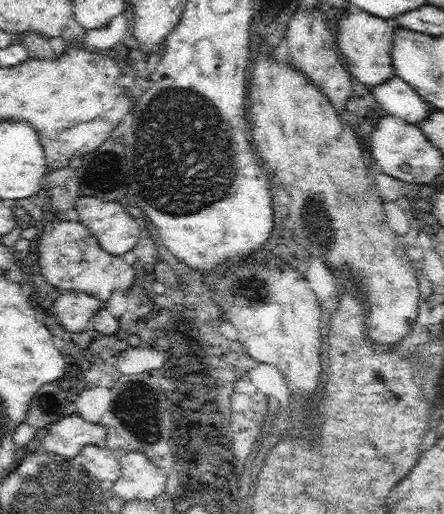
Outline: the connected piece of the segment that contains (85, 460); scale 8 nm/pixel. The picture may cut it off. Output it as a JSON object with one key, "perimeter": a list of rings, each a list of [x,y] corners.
{"perimeter":[[[86,445],[79,453],[80,463],[90,475],[104,481],[110,479],[115,482],[120,476],[120,464],[116,454],[105,446]]]}

